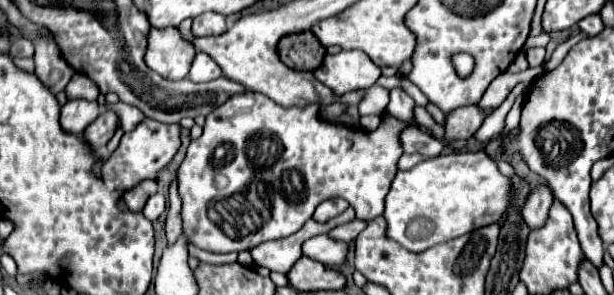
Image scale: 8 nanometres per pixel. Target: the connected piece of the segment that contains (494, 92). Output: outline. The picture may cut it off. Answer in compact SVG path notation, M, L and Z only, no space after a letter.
M528 68L526 72L518 72L518 74L502 72L498 78L492 80L492 84L488 86L486 94L482 96L482 100L478 104L484 106L484 108L496 108L496 106L500 106L506 100L506 96L510 94L510 90L516 84L534 82L534 78L538 78L540 74L542 74L542 68Z

